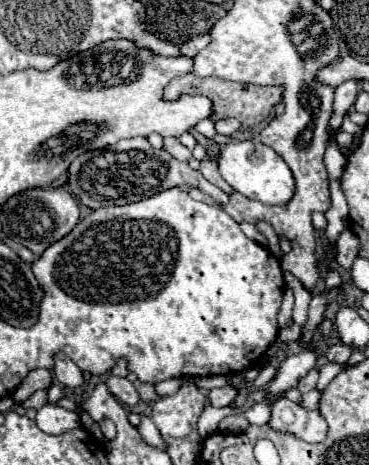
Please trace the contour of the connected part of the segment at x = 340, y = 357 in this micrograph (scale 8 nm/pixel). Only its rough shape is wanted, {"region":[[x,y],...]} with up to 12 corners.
{"region":[[335,344],[327,350],[329,362],[347,362],[353,348]]}

